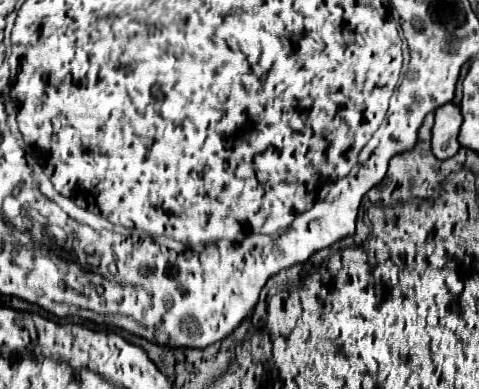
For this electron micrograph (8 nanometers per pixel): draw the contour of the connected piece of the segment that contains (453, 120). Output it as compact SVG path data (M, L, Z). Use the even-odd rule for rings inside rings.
M446 103L436 111L436 123L432 129L432 151L438 159L448 159L456 155L460 149L458 131L462 125L460 107L454 103Z

